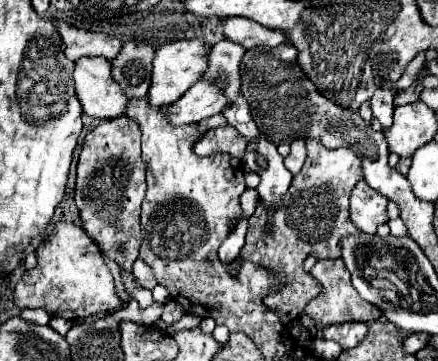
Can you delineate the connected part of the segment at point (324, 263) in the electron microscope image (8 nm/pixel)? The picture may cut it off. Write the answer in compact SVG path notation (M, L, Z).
M341 258L337 260L317 260L315 266L311 268L311 276L319 280L321 284L321 292L311 300L311 304L307 304L305 308L305 318L303 320L303 326L311 332L311 336L319 336L321 328L327 326L327 324L333 324L333 322L373 322L373 320L379 320L381 318L381 312L379 308L375 308L373 304L365 302L357 290L353 288L351 284L351 274L347 270L347 266L343 264Z

